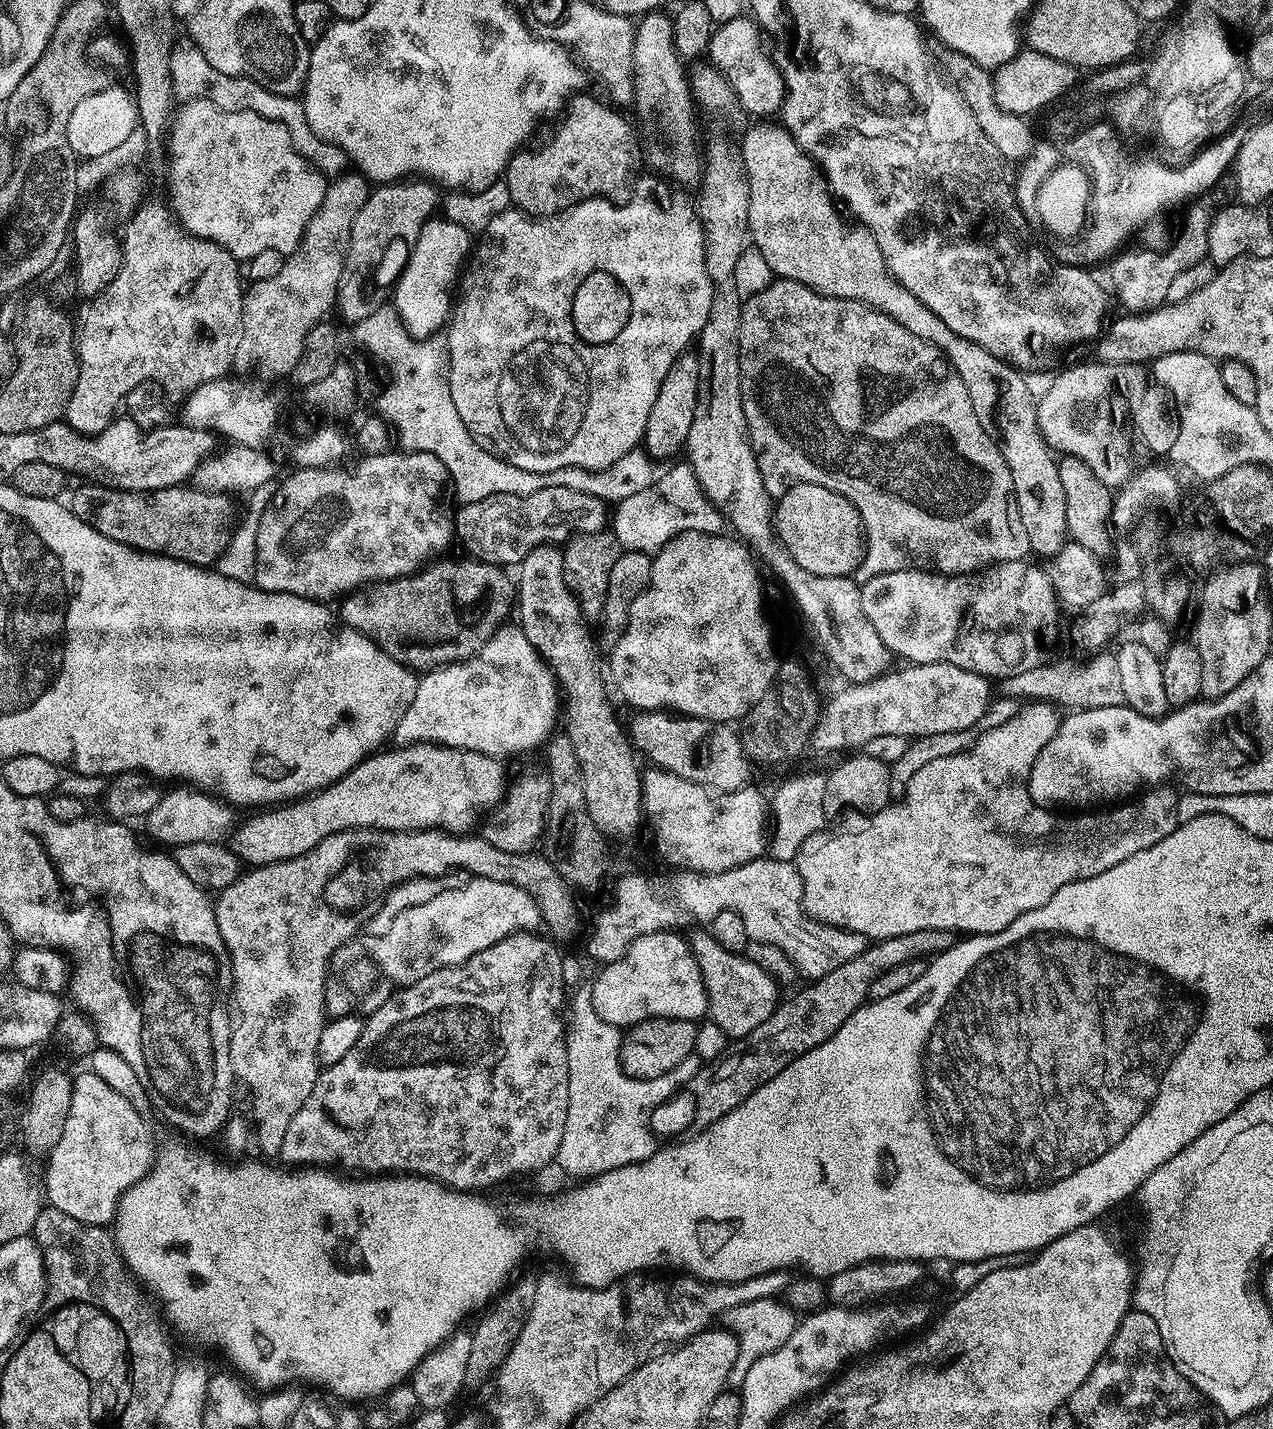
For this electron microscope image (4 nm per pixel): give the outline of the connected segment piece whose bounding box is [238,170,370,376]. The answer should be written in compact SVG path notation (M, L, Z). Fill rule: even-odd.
M348 170L336 176L329 183L326 198L304 232L300 245L283 257L284 265L273 276L245 291L239 351L243 355L245 352L254 363L265 364L274 375L295 373L306 334L333 310L338 278L342 278L342 266L350 246L350 230L369 191L370 181L359 170Z

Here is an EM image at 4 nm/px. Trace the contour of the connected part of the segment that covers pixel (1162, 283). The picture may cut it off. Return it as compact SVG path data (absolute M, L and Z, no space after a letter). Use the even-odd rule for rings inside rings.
M1192 206L1185 212L1167 250L1123 249L1113 257L1109 263L1110 278L1121 302L1128 307L1125 309L1144 312L1161 307L1167 301L1168 289L1174 279L1207 257L1211 219L1211 213L1208 214L1204 207Z

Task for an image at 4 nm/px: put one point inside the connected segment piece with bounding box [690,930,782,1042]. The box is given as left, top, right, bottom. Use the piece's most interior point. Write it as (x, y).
(741, 995)

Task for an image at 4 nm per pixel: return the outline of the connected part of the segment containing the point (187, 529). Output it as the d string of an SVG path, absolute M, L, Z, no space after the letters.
M90 484L86 488L78 489L70 501L73 514L82 518L82 522L86 522L94 530L98 530L98 534L140 552L153 552L155 556L168 556L172 560L206 568L217 563L230 546L232 537L238 532L236 504L232 501L235 499L227 492L208 492L195 486L163 488L153 492L126 492L115 486L103 487Z

